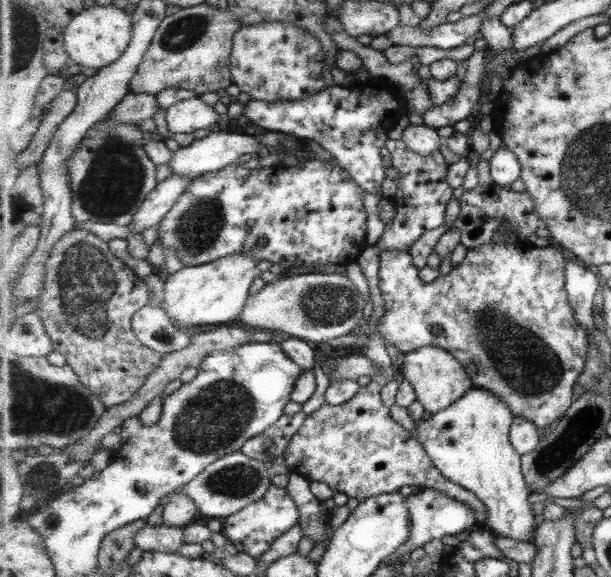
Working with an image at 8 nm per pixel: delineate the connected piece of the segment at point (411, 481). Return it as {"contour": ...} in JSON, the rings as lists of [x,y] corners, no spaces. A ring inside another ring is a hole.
{"contour":[[[368,245],[357,263],[363,270],[365,279],[368,281],[369,292],[372,293],[373,302],[376,304],[376,311],[372,314],[369,322],[367,322],[367,334],[373,334],[373,339],[371,339],[367,350],[363,351],[363,354],[373,362],[376,362],[376,366],[380,368],[380,371],[375,373],[371,377],[370,383],[362,386],[351,400],[337,406],[325,402],[319,409],[309,414],[304,425],[291,439],[285,451],[283,457],[286,464],[292,469],[292,472],[301,474],[301,476],[308,478],[309,481],[325,482],[335,493],[345,492],[349,498],[355,498],[359,503],[365,502],[365,500],[373,496],[397,493],[402,486],[433,488],[433,490],[439,490],[439,492],[447,494],[453,500],[473,508],[479,522],[483,524],[487,518],[487,506],[473,492],[454,484],[440,472],[432,457],[424,450],[424,444],[421,444],[419,439],[412,437],[410,432],[392,417],[390,408],[382,399],[383,388],[393,379],[400,377],[400,372],[398,371],[398,362],[391,359],[391,356],[387,354],[387,345],[384,337],[376,332],[376,326],[384,315],[384,302],[380,289],[380,256],[378,249],[374,245]]]}

